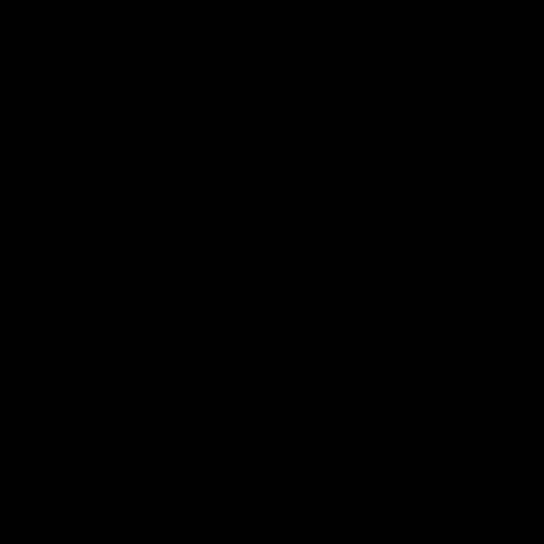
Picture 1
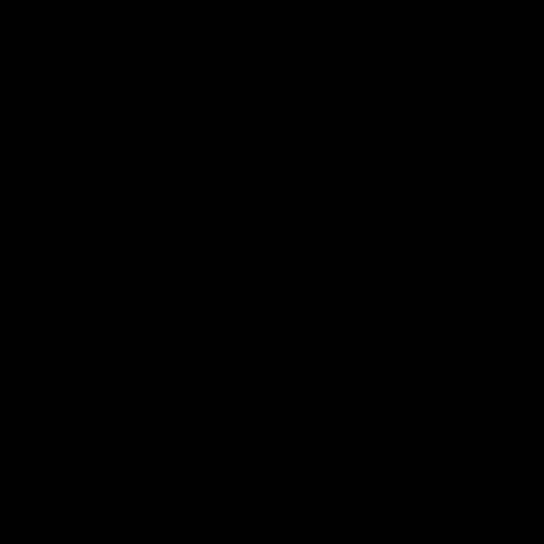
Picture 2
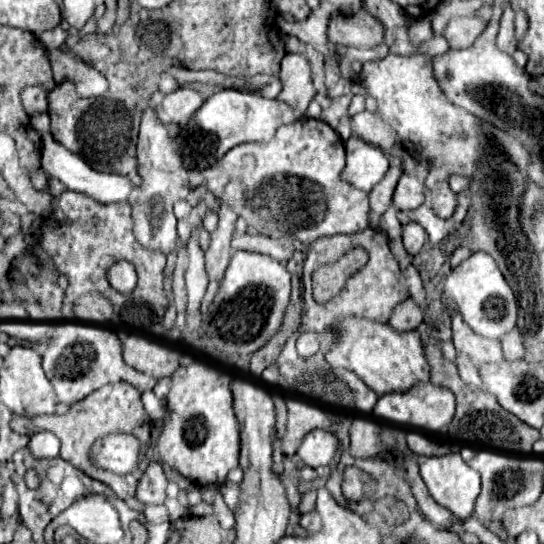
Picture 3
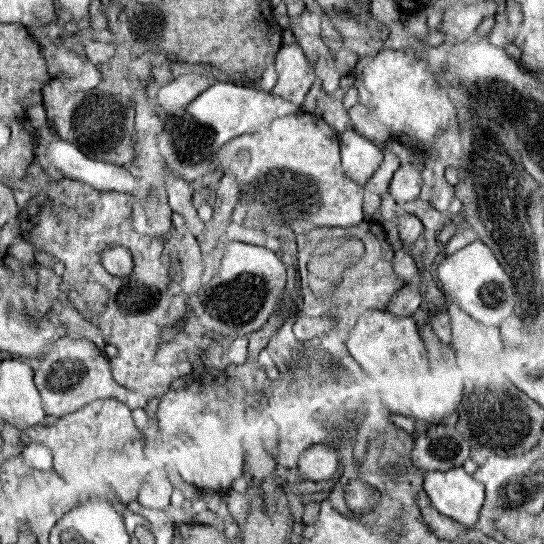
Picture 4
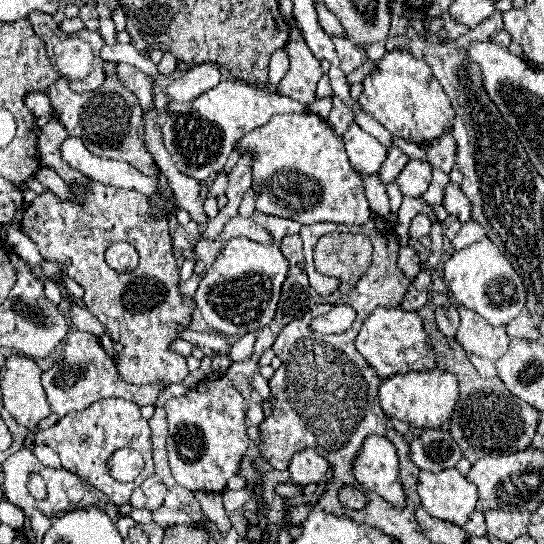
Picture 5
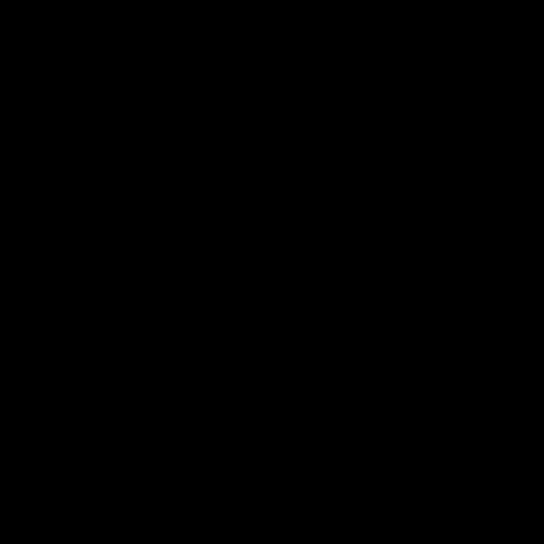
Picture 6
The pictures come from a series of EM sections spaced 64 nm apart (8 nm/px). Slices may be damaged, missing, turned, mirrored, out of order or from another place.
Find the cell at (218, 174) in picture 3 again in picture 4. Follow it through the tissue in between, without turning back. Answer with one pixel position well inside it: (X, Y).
(291, 175)

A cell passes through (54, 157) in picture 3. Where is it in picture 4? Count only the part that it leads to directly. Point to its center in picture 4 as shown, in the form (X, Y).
(72, 162)

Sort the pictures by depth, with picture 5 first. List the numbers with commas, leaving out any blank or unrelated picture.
5, 4, 3

